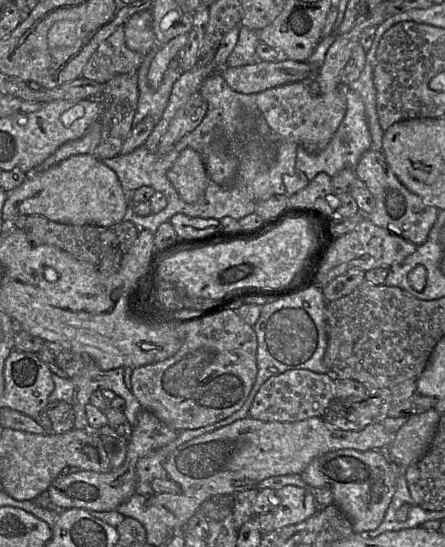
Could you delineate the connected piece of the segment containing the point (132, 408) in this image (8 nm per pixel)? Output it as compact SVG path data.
M87 360L83 369L72 378L66 379L52 373L52 380L55 388L49 396L49 403L59 401L69 403L75 412L74 429L90 430L86 418L85 407L90 402L90 397L95 391L109 389L112 390L117 396L120 396L125 400L123 412L129 423L133 426L137 422L137 416L143 407L132 391L126 387L124 382L124 371L124 367L119 367L112 370L102 370L94 361Z

